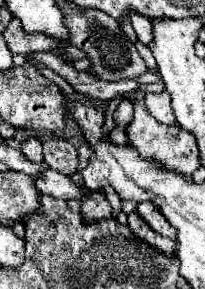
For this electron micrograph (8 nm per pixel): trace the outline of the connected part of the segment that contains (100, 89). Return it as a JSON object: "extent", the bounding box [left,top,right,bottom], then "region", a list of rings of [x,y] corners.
{"extent":[35,52,141,102],"region":[[[53,52],[35,54],[35,60],[43,62],[45,66],[49,66],[61,78],[65,78],[67,82],[71,82],[75,86],[75,90],[79,90],[81,94],[85,94],[85,96],[89,96],[93,100],[105,100],[105,102],[109,102],[111,98],[125,96],[127,92],[131,92],[131,90],[135,90],[135,88],[141,86],[137,80],[121,80],[121,82],[99,80],[97,76],[93,76],[89,72],[75,70],[71,64],[67,64],[63,60],[55,60]]]}

